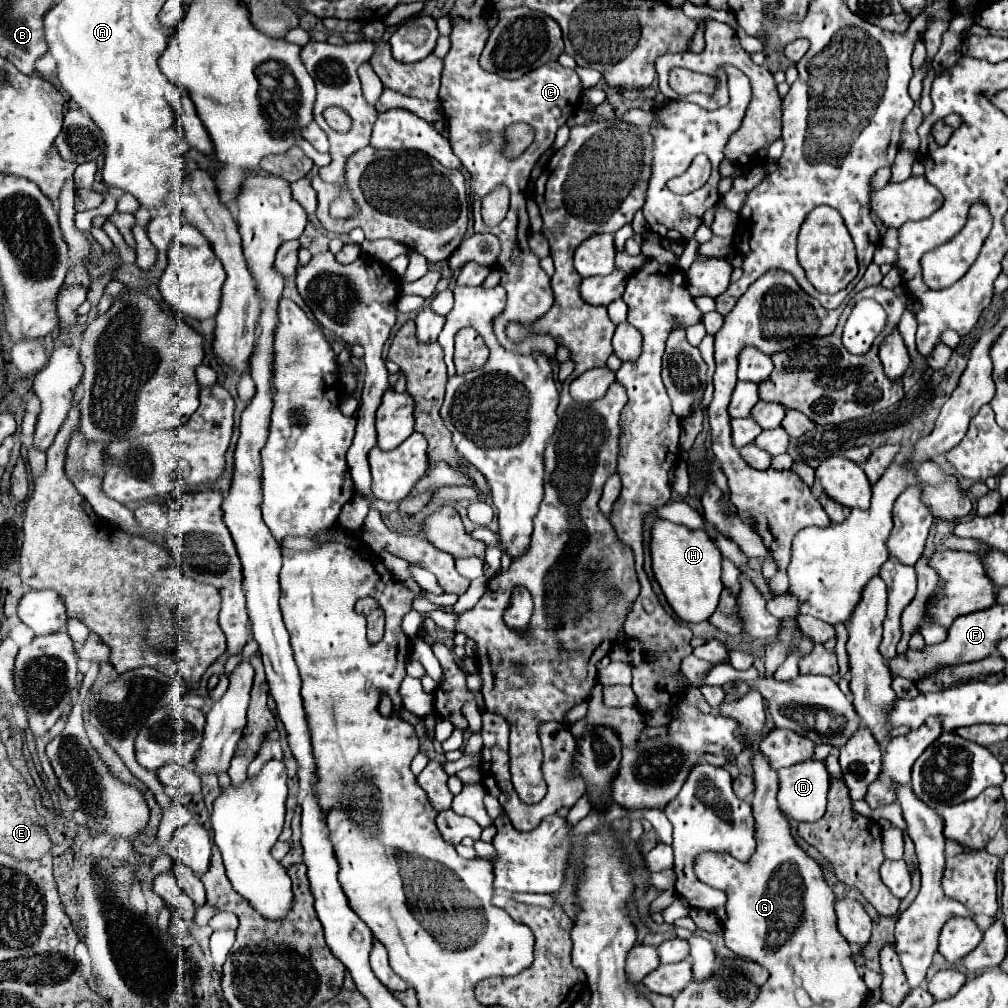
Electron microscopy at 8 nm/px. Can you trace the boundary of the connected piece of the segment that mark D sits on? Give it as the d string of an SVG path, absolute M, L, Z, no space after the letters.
M809 759L791 767L785 767L779 771L779 795L777 801L781 805L781 811L789 819L797 821L815 821L821 819L827 807L827 791L829 791L829 773L825 767L825 761Z

